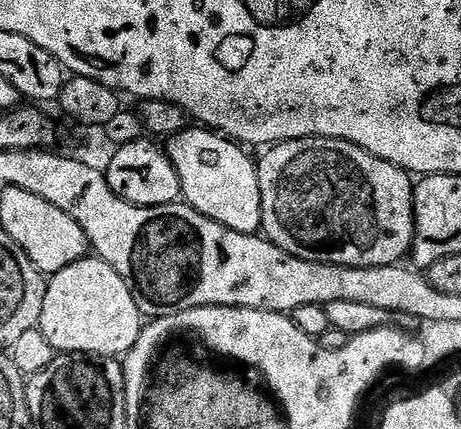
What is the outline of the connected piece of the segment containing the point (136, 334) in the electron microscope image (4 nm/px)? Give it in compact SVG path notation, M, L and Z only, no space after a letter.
M87 257L49 276L44 309L38 327L55 352L83 357L123 357L134 350L144 326L144 316L128 285L97 257Z

